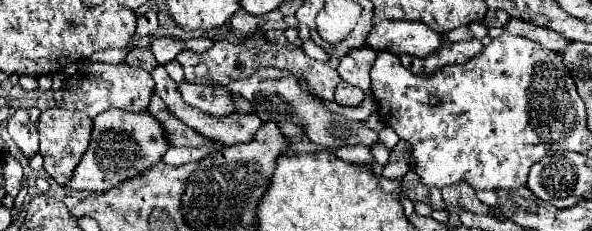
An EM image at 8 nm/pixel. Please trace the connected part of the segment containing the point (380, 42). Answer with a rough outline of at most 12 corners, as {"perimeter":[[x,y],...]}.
{"perimeter":[[377,23],[365,45],[425,57],[443,39],[423,23]]}

